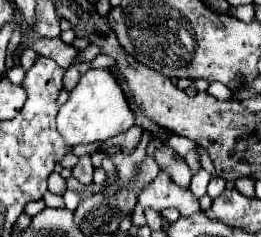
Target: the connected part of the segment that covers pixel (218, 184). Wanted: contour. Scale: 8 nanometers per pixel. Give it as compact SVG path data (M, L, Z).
M213 176L207 186L207 194L212 198L216 198L222 194L226 188L226 181L218 176Z

